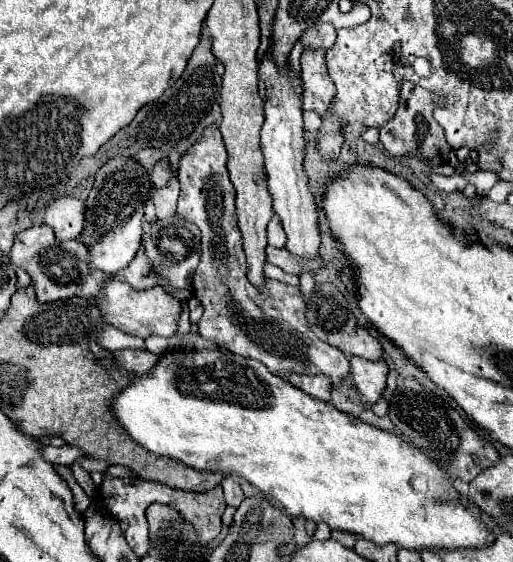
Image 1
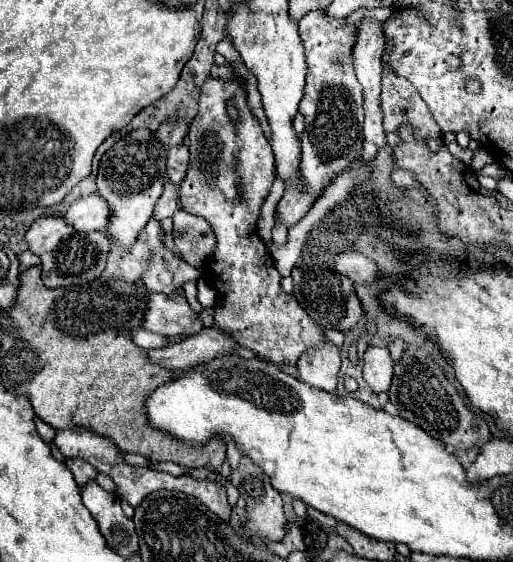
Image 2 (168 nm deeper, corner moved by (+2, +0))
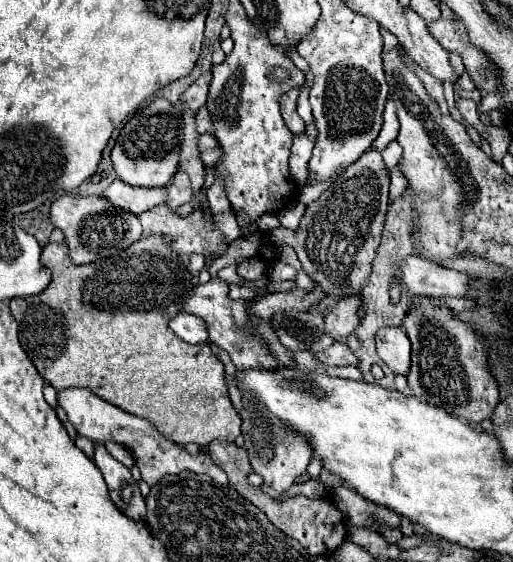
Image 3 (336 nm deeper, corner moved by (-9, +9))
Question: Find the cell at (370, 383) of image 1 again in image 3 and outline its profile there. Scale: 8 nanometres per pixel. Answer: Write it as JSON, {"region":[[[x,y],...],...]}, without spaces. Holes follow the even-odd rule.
{"region":[[[401,326],[383,328],[377,334],[377,352],[381,360],[395,372],[407,374],[411,364],[411,342]]]}

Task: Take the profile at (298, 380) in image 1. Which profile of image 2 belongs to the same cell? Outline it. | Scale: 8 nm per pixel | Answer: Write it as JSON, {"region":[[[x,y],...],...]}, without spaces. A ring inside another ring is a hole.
{"region":[[[326,341],[324,345],[320,345],[320,349],[312,349],[304,357],[300,357],[298,379],[312,387],[332,393],[336,389],[338,369],[340,349],[332,341]]]}

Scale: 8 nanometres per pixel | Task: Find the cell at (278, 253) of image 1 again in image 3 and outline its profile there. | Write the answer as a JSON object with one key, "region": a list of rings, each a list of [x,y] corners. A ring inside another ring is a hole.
{"region":[[[409,256],[401,264],[401,282],[409,288],[411,294],[425,294],[425,296],[465,296],[471,288],[471,276],[459,270],[443,268],[431,264],[425,258]]]}

